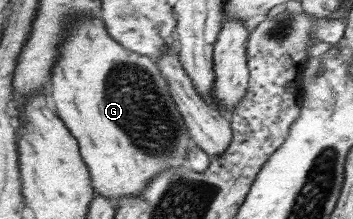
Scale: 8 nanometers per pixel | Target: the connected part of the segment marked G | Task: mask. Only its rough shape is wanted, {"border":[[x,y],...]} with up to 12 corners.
{"border":[[82,19],[51,104],[95,191],[140,198],[197,147],[151,56]]}

